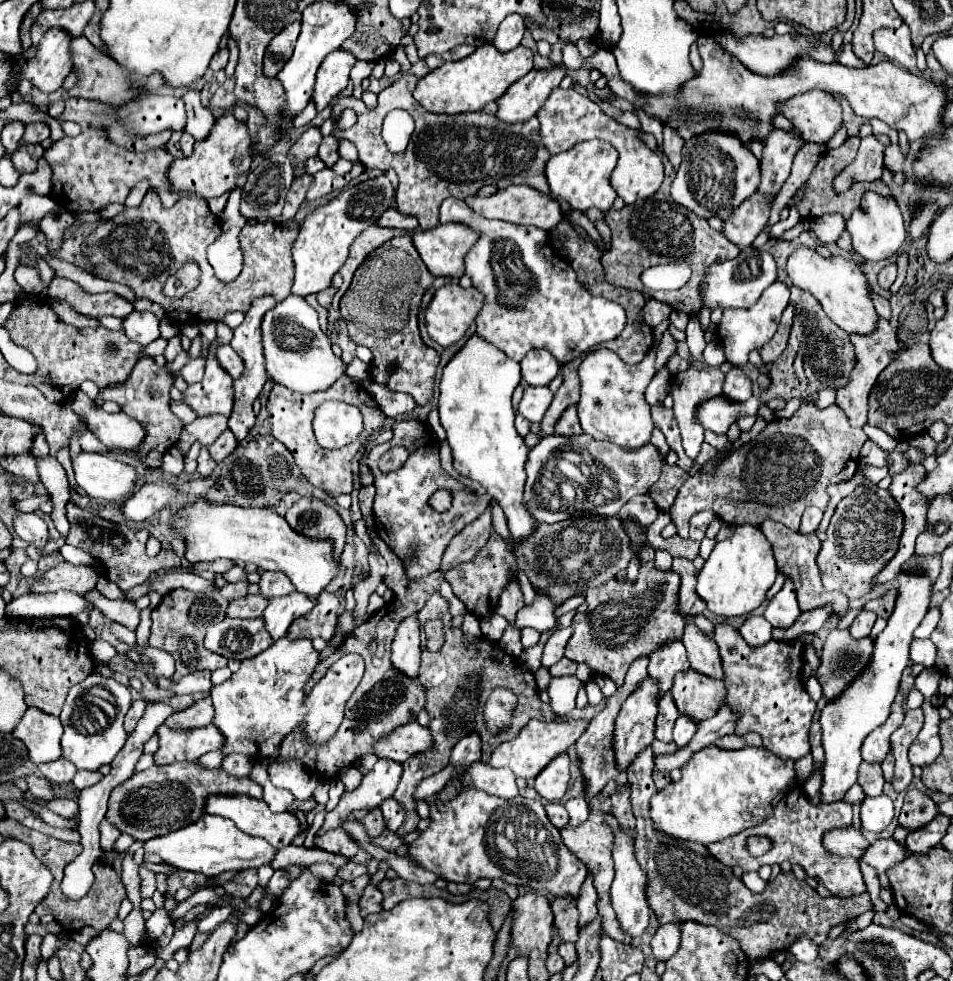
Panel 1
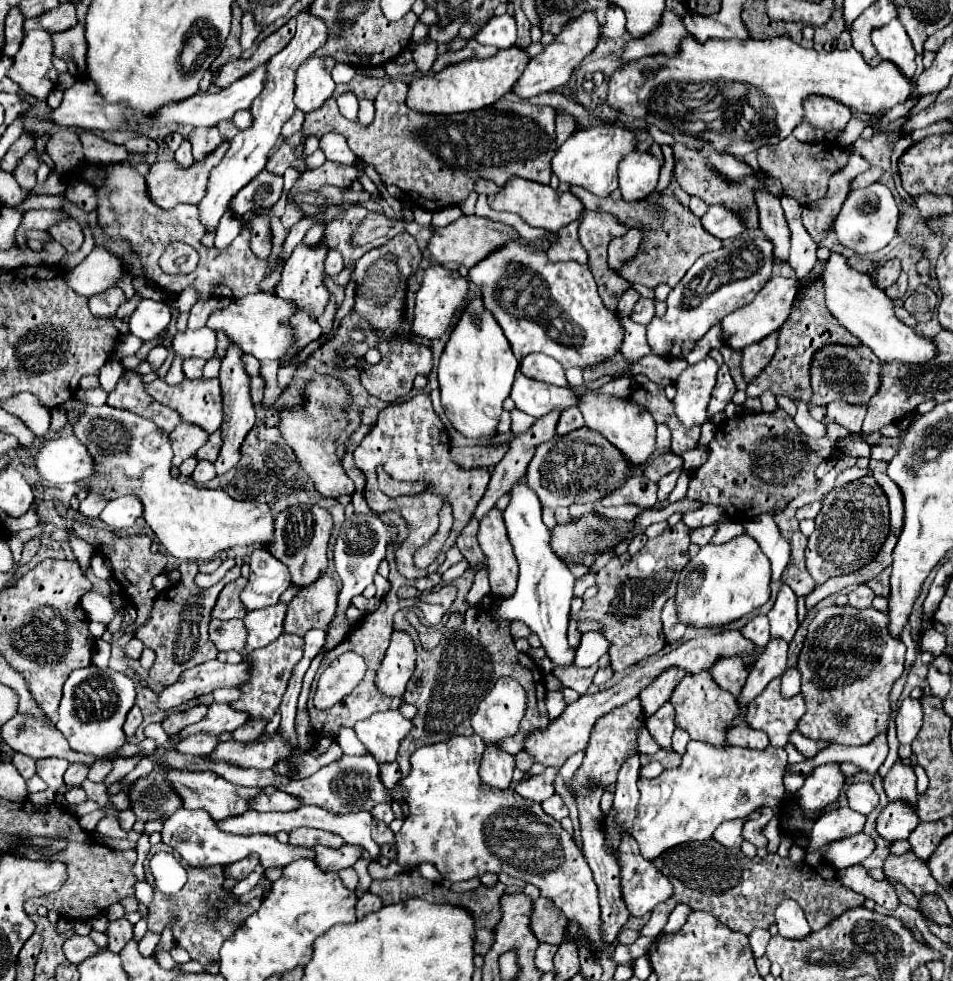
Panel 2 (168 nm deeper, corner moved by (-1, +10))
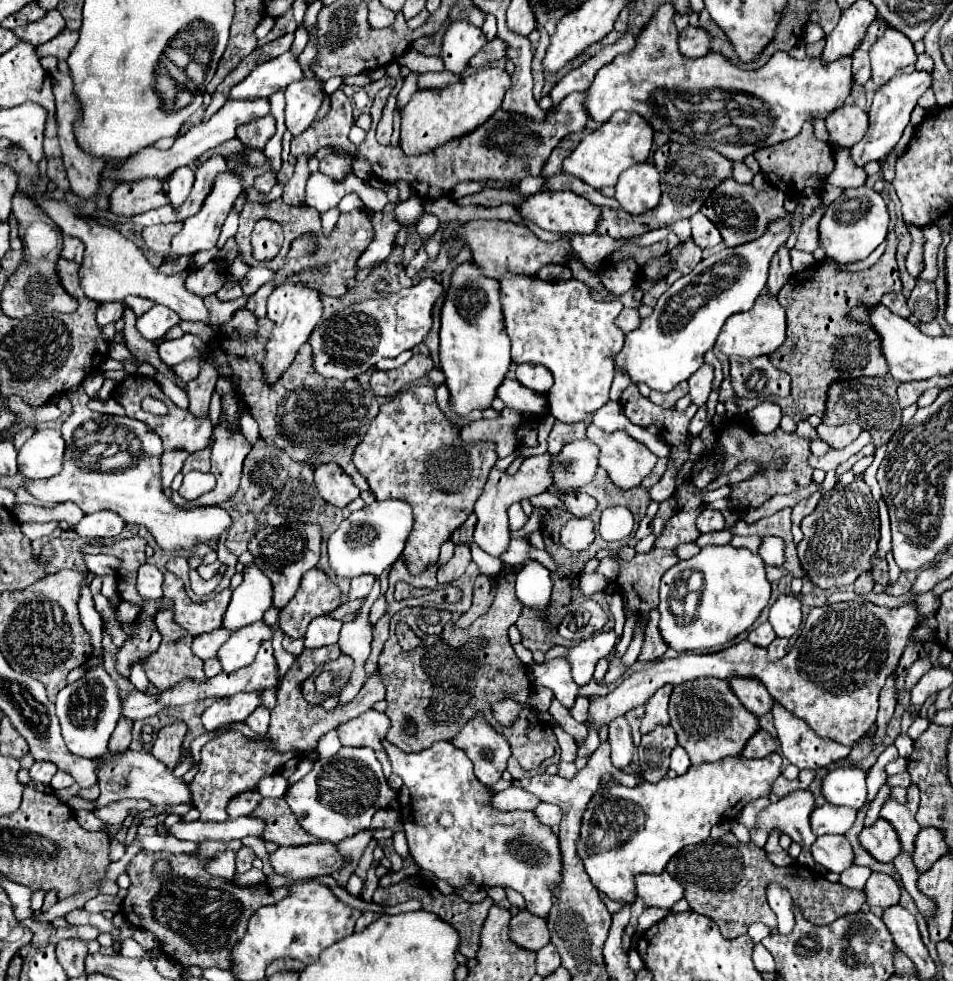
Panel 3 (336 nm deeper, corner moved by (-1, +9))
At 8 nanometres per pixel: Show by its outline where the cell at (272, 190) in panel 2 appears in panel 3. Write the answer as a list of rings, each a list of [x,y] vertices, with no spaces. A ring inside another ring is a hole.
[[[241,194],[241,196],[237,198],[231,214],[227,216],[227,220],[225,220],[225,224],[223,224],[223,230],[221,230],[221,236],[219,236],[219,242],[217,242],[217,248],[223,248],[223,244],[225,244],[231,236],[235,236],[235,232],[237,232],[237,218],[239,218],[239,212],[243,210],[243,204],[245,204],[245,194]]]

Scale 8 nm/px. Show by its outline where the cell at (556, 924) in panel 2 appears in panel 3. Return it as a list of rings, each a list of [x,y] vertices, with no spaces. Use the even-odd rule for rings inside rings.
[[[527,910],[519,912],[517,916],[513,916],[513,920],[509,922],[509,938],[525,950],[537,952],[539,948],[543,948],[545,944],[549,944],[549,930],[547,930],[547,922],[545,918],[533,916]]]

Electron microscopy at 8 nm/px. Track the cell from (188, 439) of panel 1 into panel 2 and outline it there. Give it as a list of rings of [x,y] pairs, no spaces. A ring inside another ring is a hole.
[[[179,423],[173,433],[169,433],[173,445],[173,465],[179,467],[187,457],[195,455],[195,451],[207,443],[209,433],[201,431],[201,427],[193,427],[193,423]]]

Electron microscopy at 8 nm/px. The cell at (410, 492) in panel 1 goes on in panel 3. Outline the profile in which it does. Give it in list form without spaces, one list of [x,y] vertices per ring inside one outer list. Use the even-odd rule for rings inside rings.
[[[411,384],[393,400],[381,404],[381,410],[371,422],[363,442],[355,448],[353,462],[357,470],[367,478],[377,500],[401,498],[411,504],[415,524],[405,544],[403,558],[411,574],[421,574],[431,562],[439,558],[439,546],[449,540],[453,530],[457,530],[473,512],[473,504],[483,492],[489,470],[497,462],[497,452],[493,442],[463,442],[459,438],[459,426],[451,424],[439,408],[435,400],[435,388],[425,384]]]

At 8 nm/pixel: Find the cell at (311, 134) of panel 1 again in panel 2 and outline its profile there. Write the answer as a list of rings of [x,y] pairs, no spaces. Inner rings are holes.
[[[285,143],[285,145],[281,145],[281,147],[269,157],[267,169],[273,171],[273,173],[283,175],[285,169],[289,169],[289,167],[296,167],[301,173],[306,171],[306,165],[303,160],[295,157],[295,147],[291,147],[289,143]]]

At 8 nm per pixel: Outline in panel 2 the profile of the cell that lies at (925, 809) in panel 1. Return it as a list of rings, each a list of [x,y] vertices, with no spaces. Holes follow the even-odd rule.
[[[891,801],[877,819],[877,831],[883,835],[889,843],[897,839],[907,839],[909,833],[919,825],[917,809],[909,807],[909,803]]]

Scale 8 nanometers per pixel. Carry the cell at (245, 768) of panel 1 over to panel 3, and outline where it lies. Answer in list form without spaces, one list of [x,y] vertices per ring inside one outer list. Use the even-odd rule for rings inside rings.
[[[259,706],[257,712],[253,712],[253,714],[247,718],[247,726],[249,726],[253,732],[265,734],[267,728],[269,728],[269,708]]]

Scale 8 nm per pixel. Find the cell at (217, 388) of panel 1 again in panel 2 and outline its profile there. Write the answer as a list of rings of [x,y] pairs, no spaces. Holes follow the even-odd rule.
[[[155,379],[153,383],[147,383],[147,391],[153,399],[161,401],[163,405],[179,411],[181,419],[187,423],[201,425],[207,433],[213,433],[223,423],[223,403],[221,403],[221,385],[219,379],[183,379],[179,385],[167,385],[161,379]]]

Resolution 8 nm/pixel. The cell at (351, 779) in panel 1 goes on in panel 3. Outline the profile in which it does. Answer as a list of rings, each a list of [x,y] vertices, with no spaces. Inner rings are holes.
[[[229,730],[215,740],[207,742],[201,750],[199,772],[195,774],[189,790],[193,790],[193,802],[199,808],[200,820],[204,822],[221,822],[228,817],[227,802],[247,790],[255,790],[261,776],[287,770],[299,762],[297,752],[273,752],[269,742],[247,740],[239,730]]]

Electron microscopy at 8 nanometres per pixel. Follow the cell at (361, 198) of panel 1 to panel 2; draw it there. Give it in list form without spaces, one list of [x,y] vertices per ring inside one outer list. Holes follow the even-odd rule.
[[[323,239],[321,243],[317,245],[305,245],[305,243],[299,243],[291,257],[287,259],[285,267],[283,267],[283,275],[281,275],[281,281],[279,281],[279,287],[277,287],[277,295],[283,297],[283,299],[291,299],[297,303],[297,307],[301,311],[311,311],[313,317],[319,317],[331,297],[331,293],[327,291],[325,283],[323,283],[323,277],[325,277],[325,257],[327,257],[327,241]]]

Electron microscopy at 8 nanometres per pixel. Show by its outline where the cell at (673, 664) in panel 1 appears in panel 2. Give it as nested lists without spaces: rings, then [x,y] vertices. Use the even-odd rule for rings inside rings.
[[[669,667],[669,671],[661,671],[661,675],[657,675],[657,679],[653,679],[653,683],[649,683],[649,687],[645,687],[645,691],[641,691],[641,705],[645,707],[645,715],[653,715],[661,703],[669,701],[675,685],[685,677],[685,671],[681,671],[679,667]]]

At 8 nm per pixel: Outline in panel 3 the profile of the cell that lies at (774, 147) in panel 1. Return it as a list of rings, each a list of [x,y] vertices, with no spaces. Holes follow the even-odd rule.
[[[783,246],[783,248],[775,254],[775,258],[771,260],[769,282],[767,282],[769,294],[771,294],[771,296],[777,296],[777,292],[783,288],[783,284],[789,280],[791,274],[793,274],[793,270],[791,270],[791,260],[789,260],[789,250]]]

